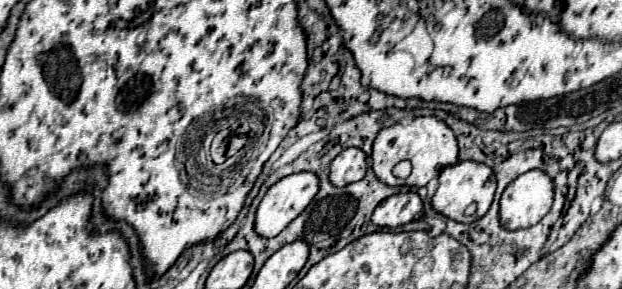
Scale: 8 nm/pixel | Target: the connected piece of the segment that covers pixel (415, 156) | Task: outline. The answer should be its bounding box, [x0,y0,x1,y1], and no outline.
[372,116,458,186]

